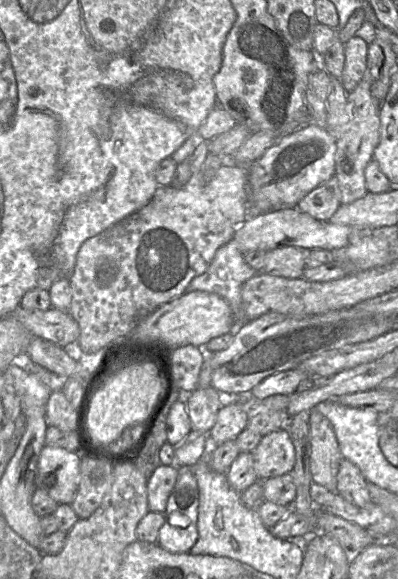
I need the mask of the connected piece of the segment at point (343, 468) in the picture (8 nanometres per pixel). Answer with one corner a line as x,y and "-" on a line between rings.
345,458
341,459
339,465
336,491
346,501
358,507
366,507
372,503
368,481
357,466

